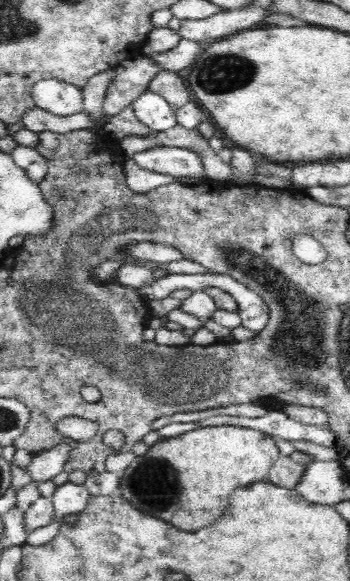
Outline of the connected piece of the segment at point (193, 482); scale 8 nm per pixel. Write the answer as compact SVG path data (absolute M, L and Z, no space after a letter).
M233 425L201 427L176 437L158 439L148 447L144 455L134 458L120 476L118 487L124 500L142 513L160 517L178 529L196 531L214 523L220 517L220 513L228 507L228 499L234 489L266 481L270 468L279 456L275 438L264 432Z

